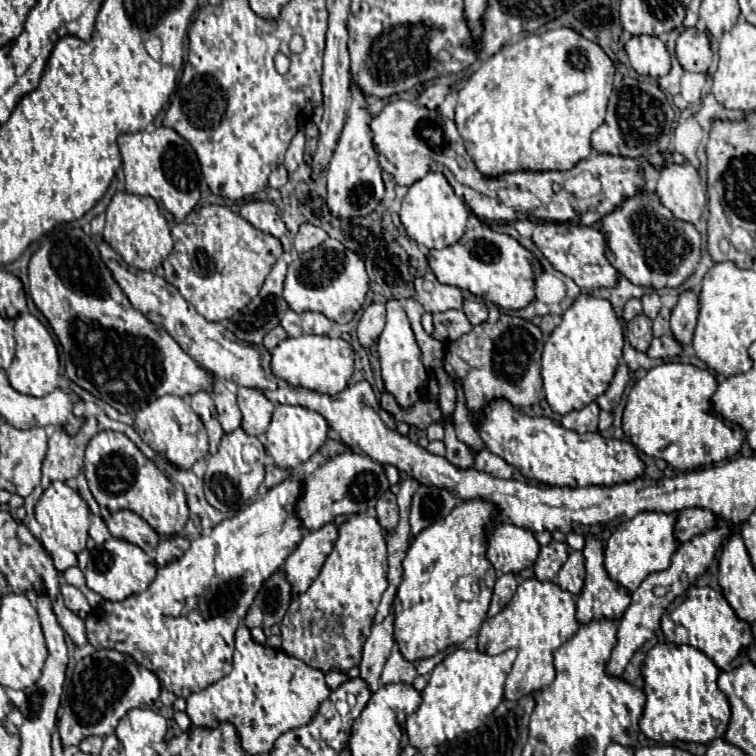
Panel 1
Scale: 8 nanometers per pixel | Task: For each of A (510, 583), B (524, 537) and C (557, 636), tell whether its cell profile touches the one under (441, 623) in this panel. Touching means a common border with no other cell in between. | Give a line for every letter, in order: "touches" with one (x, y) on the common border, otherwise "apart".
A: touches (491, 595)
B: touches (486, 548)
C: touches (481, 624)

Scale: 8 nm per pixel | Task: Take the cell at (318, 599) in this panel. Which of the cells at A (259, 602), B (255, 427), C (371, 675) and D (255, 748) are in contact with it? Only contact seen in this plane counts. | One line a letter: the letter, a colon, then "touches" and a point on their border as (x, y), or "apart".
A: touches (286, 609)
B: apart
C: touches (364, 643)
D: touches (302, 660)

